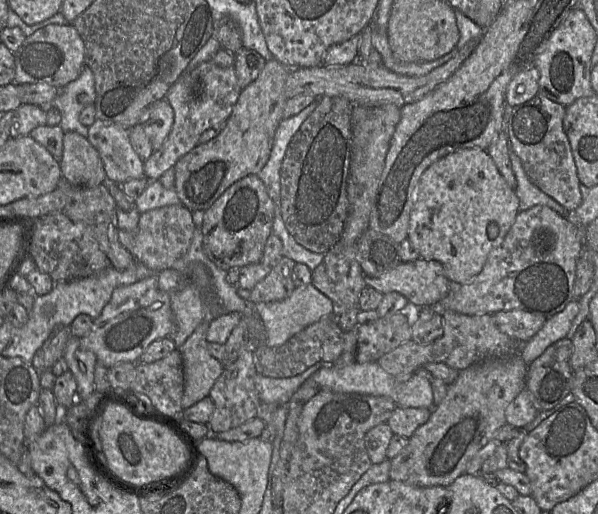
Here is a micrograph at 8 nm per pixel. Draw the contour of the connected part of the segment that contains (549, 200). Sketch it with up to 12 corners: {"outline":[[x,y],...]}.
{"outline":[[509,144],[509,158],[517,185],[519,210],[546,205],[573,219],[552,197],[528,178],[521,159]]}

